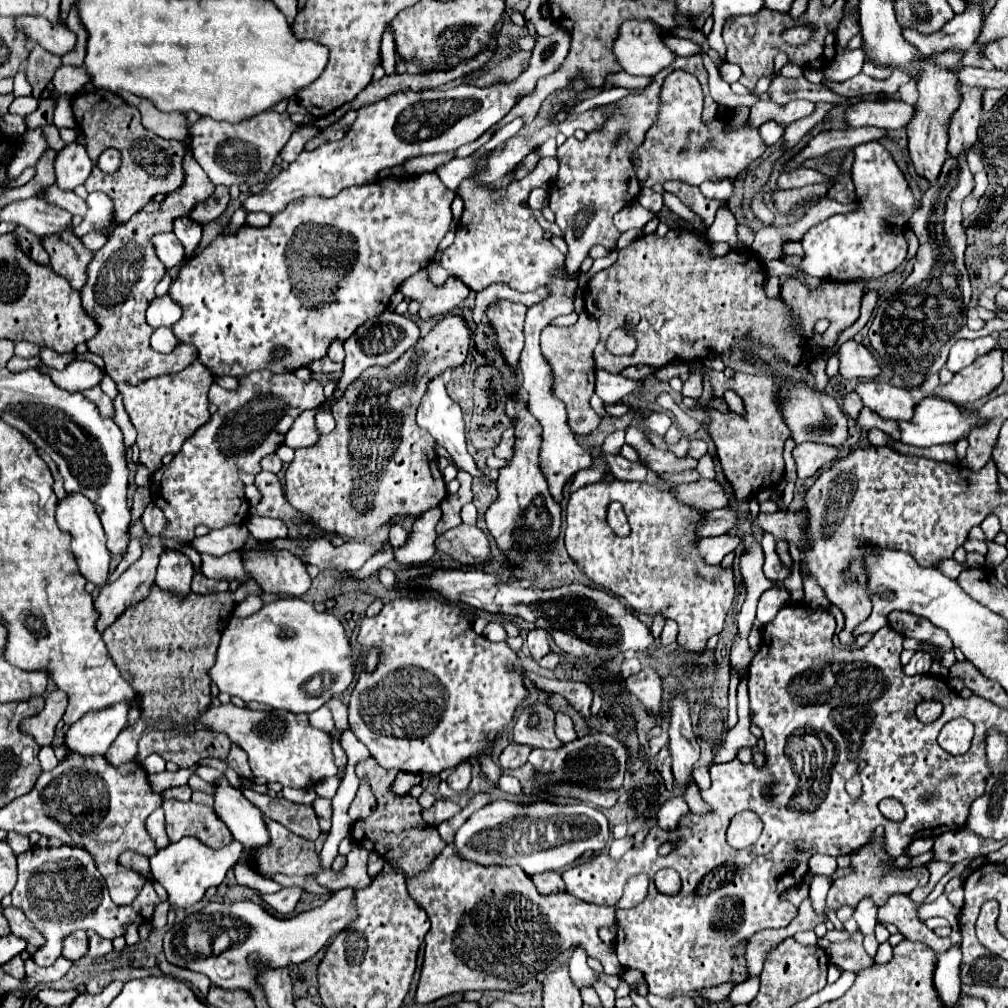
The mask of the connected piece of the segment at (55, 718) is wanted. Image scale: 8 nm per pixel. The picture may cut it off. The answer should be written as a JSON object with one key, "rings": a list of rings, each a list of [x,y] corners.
{"rings":[[[60,690],[50,692],[44,700],[42,710],[20,722],[20,732],[32,736],[34,742],[40,744],[40,746],[50,744],[52,736],[54,736],[54,730],[56,730],[56,724],[62,720],[64,704],[66,704],[64,692],[60,692]]]}

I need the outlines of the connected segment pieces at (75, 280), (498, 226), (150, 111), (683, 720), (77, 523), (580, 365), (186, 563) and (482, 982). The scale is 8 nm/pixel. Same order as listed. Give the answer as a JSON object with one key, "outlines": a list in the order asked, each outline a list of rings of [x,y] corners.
{"outlines":[[[[64,228],[64,232],[44,236],[42,246],[50,256],[50,266],[60,276],[64,276],[72,284],[72,288],[80,290],[84,286],[84,272],[88,260],[92,260],[92,252],[82,246],[72,228]]],[[[542,158],[526,178],[514,180],[498,192],[464,180],[458,188],[458,194],[464,200],[464,214],[458,222],[454,242],[442,254],[441,266],[458,276],[474,292],[484,290],[494,282],[506,282],[518,292],[532,292],[544,286],[556,266],[564,262],[564,256],[550,240],[544,238],[544,230],[538,226],[530,210],[522,208],[522,202],[526,202],[532,188],[552,184],[552,180],[556,180],[556,172],[558,160]]],[[[126,91],[119,92],[119,96],[126,103],[136,106],[140,110],[142,124],[150,132],[162,134],[162,138],[174,138],[174,140],[182,140],[182,142],[188,138],[188,122],[186,122],[184,114],[180,114],[180,112],[164,114],[158,108],[154,108],[152,104],[148,104],[148,100],[140,100],[138,96]]],[[[676,696],[672,702],[672,716],[670,716],[670,754],[672,754],[672,772],[676,778],[676,786],[688,788],[694,784],[692,770],[700,756],[700,746],[692,732],[688,704],[682,696]]],[[[80,492],[66,494],[56,504],[56,522],[64,532],[72,534],[72,552],[76,556],[76,562],[78,562],[80,572],[84,574],[84,578],[94,582],[96,586],[106,584],[108,570],[110,570],[110,552],[106,548],[104,530],[102,530],[102,524],[100,524],[100,518],[96,514],[94,504]]],[[[582,312],[572,326],[546,326],[540,336],[542,356],[552,370],[552,392],[566,404],[568,426],[576,436],[588,436],[600,424],[598,414],[590,408],[590,396],[594,394],[594,360],[592,352],[600,342],[598,324],[592,316]]],[[[164,550],[158,558],[158,570],[156,570],[156,584],[164,590],[170,590],[174,594],[188,594],[190,592],[190,580],[194,576],[194,566],[190,558],[178,550]]],[[[446,846],[428,872],[408,880],[408,894],[426,910],[432,924],[424,942],[424,966],[416,990],[416,1002],[420,1004],[466,990],[514,992],[552,966],[560,954],[574,948],[582,948],[588,956],[600,960],[604,974],[620,974],[622,970],[614,948],[606,946],[598,936],[600,928],[616,926],[614,908],[588,904],[568,892],[540,894],[532,878],[522,868],[478,868],[478,864],[464,864],[464,860],[456,860],[454,848]]]]}

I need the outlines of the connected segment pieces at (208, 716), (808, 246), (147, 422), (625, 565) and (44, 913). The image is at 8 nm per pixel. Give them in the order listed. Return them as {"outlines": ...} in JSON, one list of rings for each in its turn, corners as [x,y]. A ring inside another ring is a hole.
{"outlines":[[[[216,704],[210,706],[210,710],[204,712],[204,716],[200,716],[200,720],[186,730],[204,726],[228,734],[234,744],[246,750],[252,772],[260,778],[266,778],[268,782],[280,782],[288,788],[308,788],[310,784],[324,780],[324,770],[329,771],[325,778],[338,773],[332,754],[332,736],[310,726],[306,714],[292,714],[286,710],[276,710],[270,714],[238,708],[234,704]]],[[[868,142],[854,148],[852,180],[860,196],[860,208],[856,212],[832,216],[806,232],[800,240],[804,248],[804,260],[800,266],[787,265],[783,260],[766,263],[768,274],[778,275],[781,286],[788,278],[798,278],[801,274],[818,276],[830,282],[878,278],[894,270],[904,260],[908,250],[904,240],[904,226],[910,214],[918,208],[918,202],[914,200],[910,186],[892,160],[890,152],[878,142]]],[[[198,360],[176,374],[164,374],[158,378],[148,378],[138,386],[118,384],[124,408],[138,432],[136,446],[140,450],[140,462],[150,470],[160,468],[160,462],[170,452],[180,452],[186,438],[190,438],[202,424],[210,420],[208,412],[208,388],[214,376]]],[[[614,480],[612,484],[596,482],[596,484],[588,484],[588,486],[584,486],[584,488],[580,488],[580,490],[576,490],[576,492],[570,494],[568,510],[566,510],[566,524],[568,524],[568,526],[566,526],[566,534],[564,534],[566,550],[568,550],[570,558],[578,564],[578,568],[584,572],[586,578],[590,578],[596,586],[600,586],[600,588],[604,588],[604,590],[610,590],[610,592],[614,592],[616,596],[626,598],[626,602],[628,602],[636,612],[642,612],[642,614],[648,614],[648,616],[654,616],[656,612],[660,612],[664,618],[672,618],[672,620],[676,620],[676,622],[678,622],[678,628],[680,628],[680,632],[678,632],[678,644],[680,644],[684,650],[690,650],[690,652],[702,652],[702,650],[706,648],[706,640],[708,640],[710,636],[714,636],[714,634],[720,634],[722,624],[724,624],[724,618],[726,618],[726,614],[728,614],[728,610],[730,610],[730,606],[732,606],[734,596],[736,596],[736,584],[734,584],[732,568],[722,570],[720,566],[708,566],[708,564],[704,564],[704,562],[700,560],[700,556],[696,554],[696,550],[694,550],[694,542],[698,540],[698,536],[692,536],[690,532],[686,532],[686,526],[692,524],[692,520],[696,520],[696,516],[702,516],[702,514],[696,514],[696,510],[690,510],[688,506],[682,506],[682,504],[680,504],[680,502],[678,502],[670,492],[668,492],[668,490],[658,490],[658,488],[652,488],[652,486],[646,486],[646,484],[620,482],[620,480]],[[612,500],[618,500],[618,502],[624,506],[624,512],[626,512],[628,522],[630,522],[630,528],[632,528],[632,532],[630,532],[630,536],[628,537],[617,536],[608,526],[606,514],[608,506]],[[678,552],[686,552],[688,558],[682,560],[682,558],[678,556]]],[[[62,844],[58,848],[30,848],[28,852],[18,856],[18,882],[12,890],[12,906],[20,908],[44,938],[44,944],[32,954],[32,960],[38,966],[52,966],[62,952],[62,938],[70,936],[76,930],[94,930],[102,938],[114,940],[118,936],[124,936],[126,926],[152,920],[160,899],[152,885],[154,879],[149,859],[134,851],[126,851],[118,861],[125,868],[136,870],[149,878],[130,906],[118,906],[110,900],[104,878],[98,874],[94,858],[86,850]]]]}

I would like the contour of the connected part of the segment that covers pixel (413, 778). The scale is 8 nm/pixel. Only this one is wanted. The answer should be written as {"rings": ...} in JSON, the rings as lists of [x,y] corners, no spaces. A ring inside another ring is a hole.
{"rings":[[[400,772],[392,784],[391,791],[394,794],[402,794],[404,796],[418,782],[420,782],[420,776],[408,772]]]}

